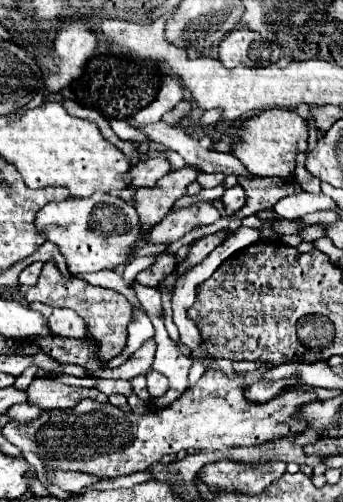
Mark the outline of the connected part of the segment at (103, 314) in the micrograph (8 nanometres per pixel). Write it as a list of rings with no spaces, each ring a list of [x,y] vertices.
[[[54,261],[44,263],[42,273],[38,277],[38,283],[28,287],[26,301],[28,303],[40,301],[40,303],[50,305],[50,307],[74,309],[84,319],[84,323],[88,325],[88,337],[86,339],[90,339],[98,345],[98,361],[102,361],[102,363],[114,359],[126,347],[126,337],[128,337],[126,329],[128,329],[128,325],[132,321],[132,315],[134,315],[134,309],[128,303],[128,299],[124,295],[112,291],[112,289],[94,287],[94,285],[82,281],[82,279],[62,275]]]

